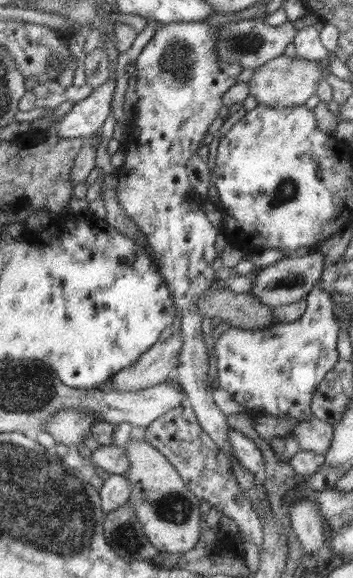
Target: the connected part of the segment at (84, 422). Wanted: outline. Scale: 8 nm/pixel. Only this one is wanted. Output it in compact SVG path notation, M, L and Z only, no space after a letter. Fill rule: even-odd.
M62 410L58 414L50 415L50 420L46 422L46 430L56 443L66 446L80 446L83 439L90 436L90 427L96 418L88 412L80 410Z

